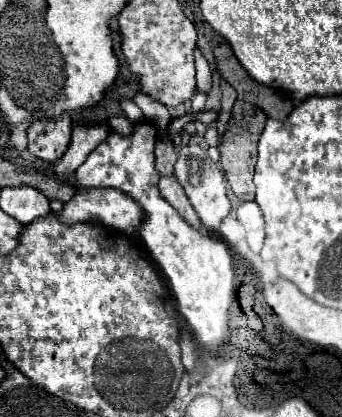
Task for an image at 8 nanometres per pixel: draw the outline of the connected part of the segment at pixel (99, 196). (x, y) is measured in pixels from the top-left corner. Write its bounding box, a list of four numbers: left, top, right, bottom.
[54,189,142,235]

